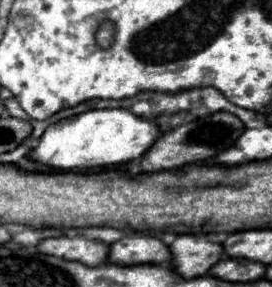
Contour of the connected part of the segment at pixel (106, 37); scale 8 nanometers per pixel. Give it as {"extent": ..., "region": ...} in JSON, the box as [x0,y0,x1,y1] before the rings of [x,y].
{"extent":[97,23,113,47],"region":[[[105,23],[105,25],[101,25],[101,29],[97,31],[97,43],[99,43],[101,47],[109,47],[111,41],[113,41],[113,25],[111,25],[111,23]]]}

